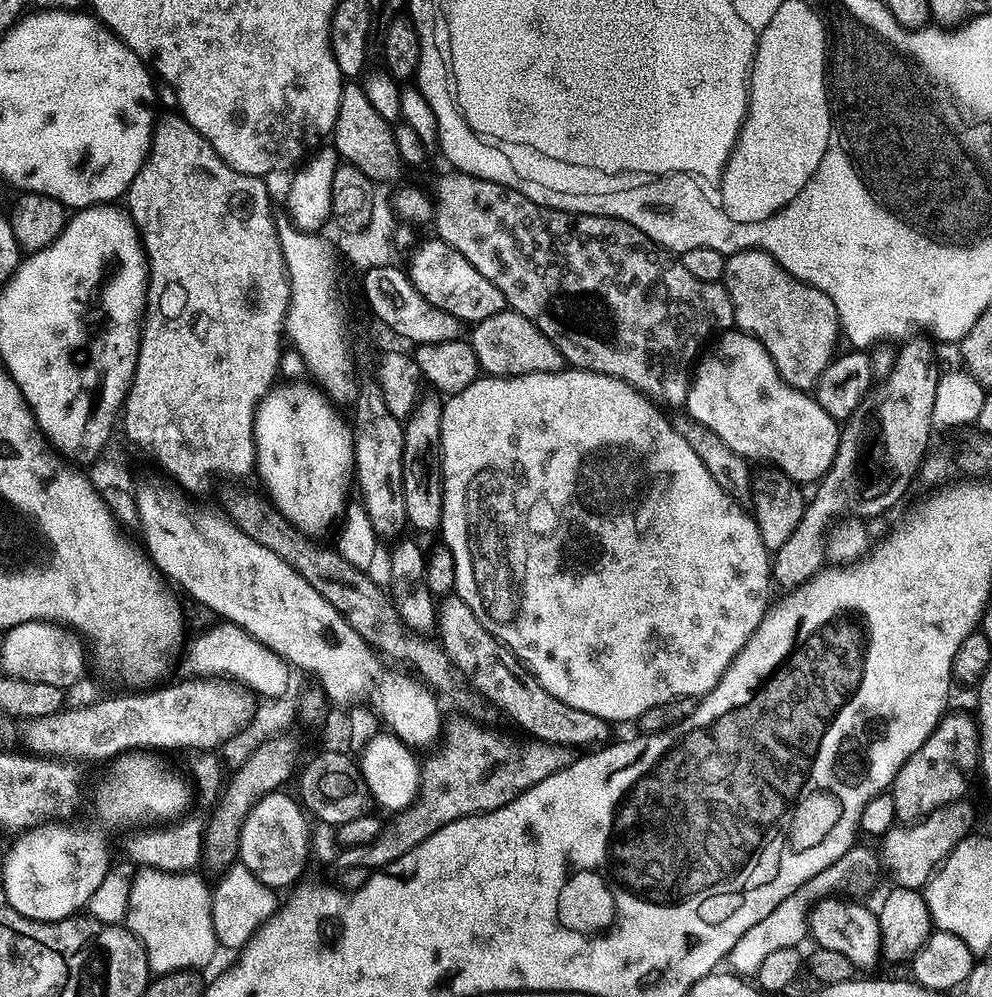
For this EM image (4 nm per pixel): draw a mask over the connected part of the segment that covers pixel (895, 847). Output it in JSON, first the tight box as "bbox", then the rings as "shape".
{"bbox":[878,800,974,889],"shape":[[[963,800],[947,804],[913,825],[894,826],[881,839],[882,848],[878,855],[883,867],[890,870],[892,882],[897,887],[923,889],[951,849],[973,831],[974,808],[968,803]]]}

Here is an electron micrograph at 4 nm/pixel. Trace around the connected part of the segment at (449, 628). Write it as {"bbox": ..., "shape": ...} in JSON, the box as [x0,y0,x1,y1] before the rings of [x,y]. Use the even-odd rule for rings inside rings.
{"bbox":[438,594,609,750],"shape":[[[455,594],[443,597],[438,604],[439,643],[452,660],[452,665],[461,677],[477,693],[504,707],[504,712],[520,728],[525,728],[529,737],[545,740],[547,744],[566,746],[573,750],[592,750],[609,743],[609,721],[598,718],[598,714],[586,714],[574,706],[566,706],[554,694],[550,694],[538,683],[523,662],[505,644],[495,640],[474,618],[474,610]]]}

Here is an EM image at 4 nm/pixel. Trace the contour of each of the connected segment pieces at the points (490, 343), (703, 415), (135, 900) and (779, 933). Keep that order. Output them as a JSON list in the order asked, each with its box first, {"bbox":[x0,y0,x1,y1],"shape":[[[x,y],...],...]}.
[{"bbox":[470,310,566,376],"shape":[[[505,310],[471,325],[470,345],[481,373],[489,376],[521,376],[535,372],[563,372],[566,365],[558,346],[522,314]]]},{"bbox":[687,330,840,486],"shape":[[[725,330],[719,333],[715,343],[695,361],[695,370],[696,377],[692,376],[688,384],[687,415],[718,434],[718,438],[722,438],[722,442],[726,442],[730,450],[753,461],[761,460],[764,463],[761,465],[784,472],[789,479],[795,480],[801,486],[812,486],[823,480],[824,475],[832,468],[840,431],[833,430],[834,418],[825,416],[822,407],[804,400],[800,404],[801,408],[796,408],[795,402],[788,400],[789,386],[778,374],[762,342],[739,330]]]},{"bbox":[126,867,218,974],"shape":[[[137,867],[132,873],[132,885],[128,891],[128,913],[126,915],[126,927],[133,932],[140,940],[140,945],[144,948],[144,954],[148,959],[148,971],[152,974],[163,974],[166,972],[182,972],[185,970],[203,969],[203,964],[208,964],[218,953],[216,935],[214,934],[214,918],[210,914],[210,901],[212,898],[212,888],[200,876],[195,876],[191,870],[182,872],[164,872],[162,869]]]},{"bbox":[728,867,840,977],"shape":[[[833,867],[827,868],[824,871],[820,871],[816,876],[812,876],[810,880],[808,880],[806,883],[800,885],[800,887],[796,888],[795,891],[793,891],[790,895],[788,895],[786,898],[782,900],[770,912],[770,914],[767,915],[766,918],[762,920],[760,923],[756,923],[754,926],[750,928],[738,940],[738,942],[735,943],[735,946],[731,949],[728,955],[728,962],[731,962],[732,966],[731,969],[740,976],[743,977],[751,977],[754,976],[762,964],[763,959],[767,957],[771,953],[771,951],[780,950],[784,947],[793,947],[797,942],[796,940],[800,940],[803,938],[803,936],[807,935],[807,913],[808,913],[808,907],[811,903],[812,897],[810,898],[810,892],[816,892],[818,890],[824,890],[826,892],[823,893],[831,893],[828,891],[837,891],[840,889],[840,876],[837,870],[835,870]]]}]

